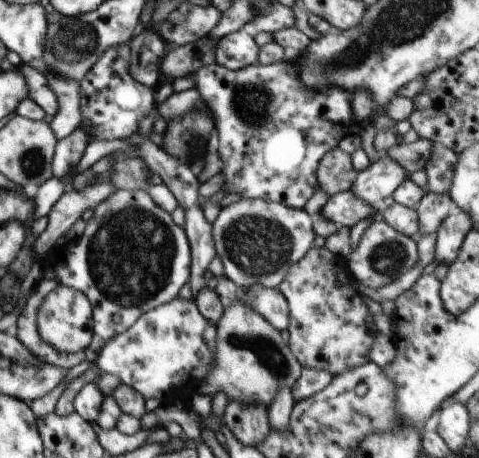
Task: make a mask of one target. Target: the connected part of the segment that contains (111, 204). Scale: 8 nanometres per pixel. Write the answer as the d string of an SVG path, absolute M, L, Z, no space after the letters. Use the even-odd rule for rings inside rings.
M115 189L114 194L108 196L106 202L102 202L102 206L94 208L94 216L90 218L90 222L86 222L84 234L71 245L56 246L47 257L43 278L27 298L26 306L18 318L17 338L32 352L32 356L42 363L70 370L80 362L94 362L108 340L128 330L142 314L179 297L180 289L190 278L191 249L183 228L176 226L172 216L155 204L147 191ZM59 285L82 292L92 304L93 338L87 348L76 353L58 352L38 334L37 316L40 304L43 304L44 298Z

